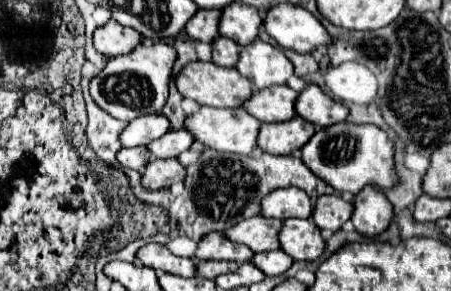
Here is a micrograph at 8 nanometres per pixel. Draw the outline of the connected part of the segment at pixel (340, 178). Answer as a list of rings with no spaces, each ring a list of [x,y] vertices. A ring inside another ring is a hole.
[[[339,122],[315,132],[315,136],[303,146],[303,162],[315,176],[333,186],[337,192],[359,194],[365,186],[377,186],[379,190],[399,184],[395,172],[395,148],[387,132],[373,124],[347,124]]]

